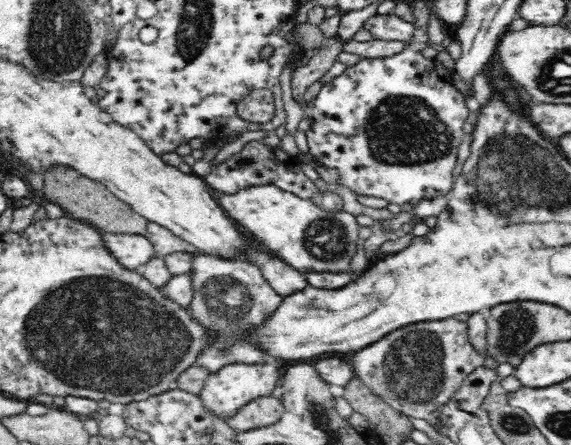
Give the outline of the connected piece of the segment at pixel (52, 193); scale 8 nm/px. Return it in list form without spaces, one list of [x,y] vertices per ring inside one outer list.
[[[52,165],[44,171],[44,195],[52,203],[62,207],[67,215],[88,222],[102,232],[145,235],[148,220],[132,206],[116,197],[102,182],[81,175],[66,165]]]

